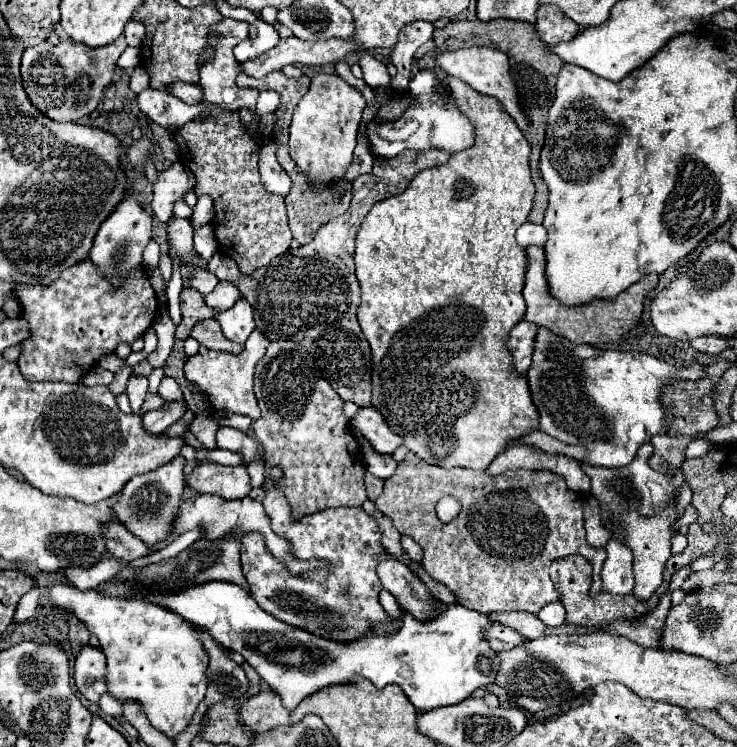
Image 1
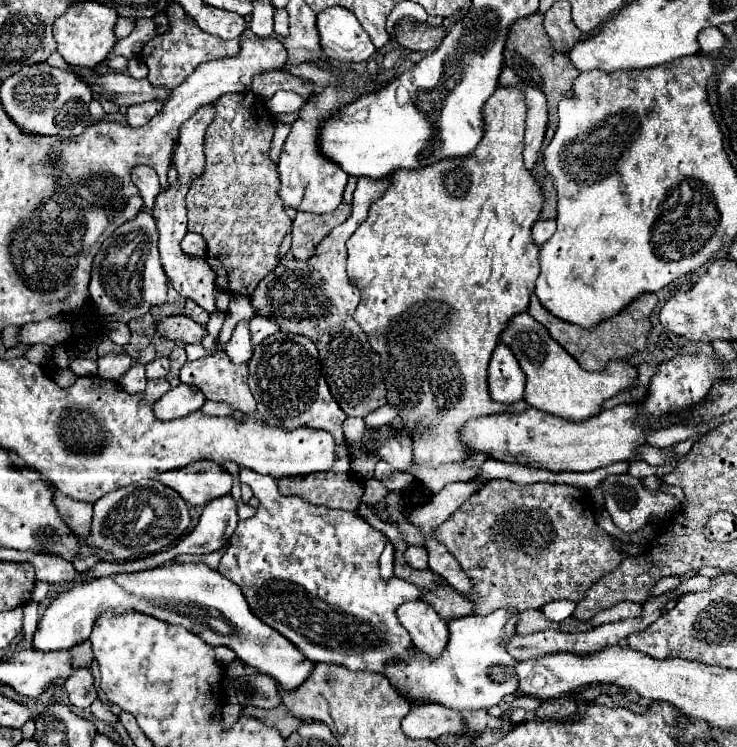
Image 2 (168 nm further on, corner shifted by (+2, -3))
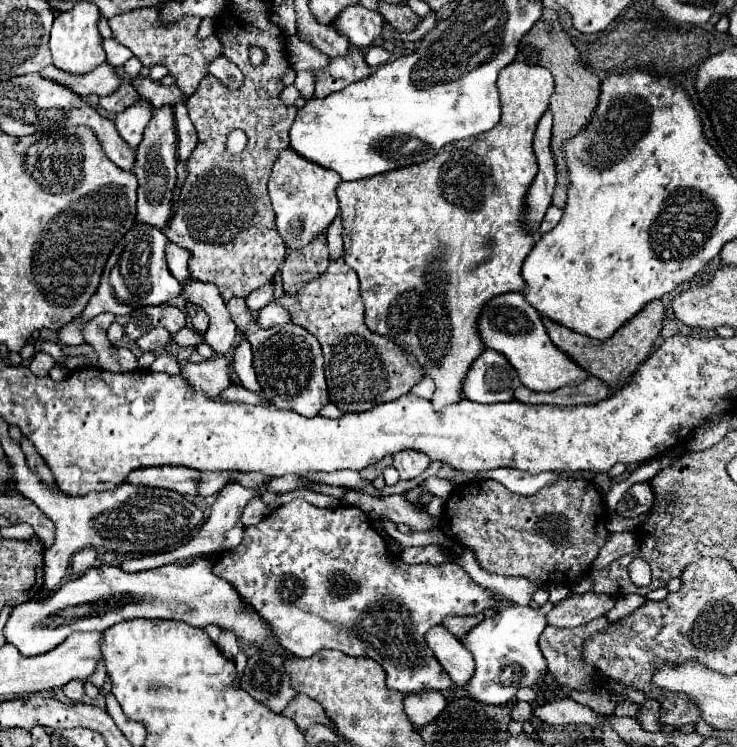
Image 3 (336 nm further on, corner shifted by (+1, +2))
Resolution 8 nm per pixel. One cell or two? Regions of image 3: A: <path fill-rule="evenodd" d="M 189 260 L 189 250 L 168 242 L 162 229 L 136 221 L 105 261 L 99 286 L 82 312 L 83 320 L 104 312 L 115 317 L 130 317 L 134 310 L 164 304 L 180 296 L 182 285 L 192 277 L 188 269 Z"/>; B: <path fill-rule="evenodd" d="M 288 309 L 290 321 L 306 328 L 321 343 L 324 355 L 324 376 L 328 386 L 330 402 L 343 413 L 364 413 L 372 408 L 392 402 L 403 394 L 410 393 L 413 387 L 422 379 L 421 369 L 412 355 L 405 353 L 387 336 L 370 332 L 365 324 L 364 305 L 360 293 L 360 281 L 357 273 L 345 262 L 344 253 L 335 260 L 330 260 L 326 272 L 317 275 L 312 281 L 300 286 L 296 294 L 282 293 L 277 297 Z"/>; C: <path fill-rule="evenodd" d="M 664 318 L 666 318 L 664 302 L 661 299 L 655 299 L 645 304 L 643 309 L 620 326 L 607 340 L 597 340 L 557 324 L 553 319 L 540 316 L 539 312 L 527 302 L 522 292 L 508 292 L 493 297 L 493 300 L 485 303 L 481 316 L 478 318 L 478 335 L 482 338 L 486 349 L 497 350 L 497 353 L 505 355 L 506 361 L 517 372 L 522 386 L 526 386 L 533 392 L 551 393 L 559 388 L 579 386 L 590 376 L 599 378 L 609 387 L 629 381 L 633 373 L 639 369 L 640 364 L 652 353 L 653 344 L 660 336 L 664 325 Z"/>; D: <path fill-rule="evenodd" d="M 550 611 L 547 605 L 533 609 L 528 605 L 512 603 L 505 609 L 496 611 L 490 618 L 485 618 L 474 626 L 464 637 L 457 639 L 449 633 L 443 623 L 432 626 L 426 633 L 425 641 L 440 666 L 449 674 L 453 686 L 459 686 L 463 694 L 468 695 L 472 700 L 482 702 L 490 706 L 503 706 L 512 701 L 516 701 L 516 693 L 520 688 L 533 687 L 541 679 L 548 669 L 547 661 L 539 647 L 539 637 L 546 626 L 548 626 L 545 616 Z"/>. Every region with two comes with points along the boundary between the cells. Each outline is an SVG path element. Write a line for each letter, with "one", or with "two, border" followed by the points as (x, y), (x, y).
A: two, border (168, 242), (163, 252), (165, 264), (169, 272), (181, 285)
B: one
C: two, border (542, 317), (542, 324), (550, 340), (590, 375)
D: two, border (460, 639), (459, 641), (472, 655), (474, 662), (472, 674), (462, 689)

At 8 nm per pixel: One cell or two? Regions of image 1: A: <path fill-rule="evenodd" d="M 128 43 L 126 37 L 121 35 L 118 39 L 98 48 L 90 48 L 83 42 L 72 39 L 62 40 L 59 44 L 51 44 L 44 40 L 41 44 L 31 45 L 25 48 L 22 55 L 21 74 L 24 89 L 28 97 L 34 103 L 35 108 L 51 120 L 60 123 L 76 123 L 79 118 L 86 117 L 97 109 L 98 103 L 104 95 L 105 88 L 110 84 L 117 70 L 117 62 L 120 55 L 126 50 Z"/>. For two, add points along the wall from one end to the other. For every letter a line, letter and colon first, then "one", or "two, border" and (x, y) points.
A: one

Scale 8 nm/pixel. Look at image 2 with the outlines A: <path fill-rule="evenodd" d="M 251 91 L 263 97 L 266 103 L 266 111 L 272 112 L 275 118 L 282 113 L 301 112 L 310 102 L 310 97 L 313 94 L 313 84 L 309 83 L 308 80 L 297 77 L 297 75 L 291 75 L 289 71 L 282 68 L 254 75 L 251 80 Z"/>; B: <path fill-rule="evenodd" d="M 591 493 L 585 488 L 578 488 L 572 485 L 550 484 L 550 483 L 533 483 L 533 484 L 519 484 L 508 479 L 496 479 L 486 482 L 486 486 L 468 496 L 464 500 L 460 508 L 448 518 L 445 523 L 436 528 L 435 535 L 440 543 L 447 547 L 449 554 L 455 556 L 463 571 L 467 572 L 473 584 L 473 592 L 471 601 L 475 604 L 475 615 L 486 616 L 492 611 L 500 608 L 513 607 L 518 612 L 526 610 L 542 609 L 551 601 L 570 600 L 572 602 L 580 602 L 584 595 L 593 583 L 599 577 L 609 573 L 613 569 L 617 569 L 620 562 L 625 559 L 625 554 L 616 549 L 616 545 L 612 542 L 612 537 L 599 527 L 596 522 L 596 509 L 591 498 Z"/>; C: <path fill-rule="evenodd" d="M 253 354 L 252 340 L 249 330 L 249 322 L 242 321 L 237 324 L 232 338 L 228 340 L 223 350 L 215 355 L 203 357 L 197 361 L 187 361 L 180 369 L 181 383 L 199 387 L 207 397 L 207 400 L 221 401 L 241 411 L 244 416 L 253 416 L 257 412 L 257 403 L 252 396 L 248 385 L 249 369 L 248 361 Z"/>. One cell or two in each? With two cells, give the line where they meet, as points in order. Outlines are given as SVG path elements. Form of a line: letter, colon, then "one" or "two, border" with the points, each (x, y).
A: two, border (309, 97), (299, 94), (294, 90), (280, 89), (265, 100)
B: one
C: two, border (223, 350), (237, 365), (241, 363), (246, 364)

